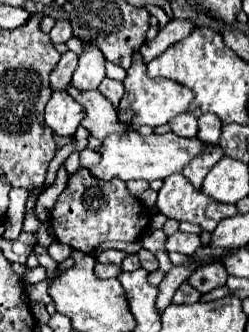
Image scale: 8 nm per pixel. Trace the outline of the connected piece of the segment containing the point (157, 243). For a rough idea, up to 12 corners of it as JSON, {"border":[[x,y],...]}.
{"border":[[161,230],[147,234],[141,240],[143,248],[157,254],[165,250],[165,236]]}

